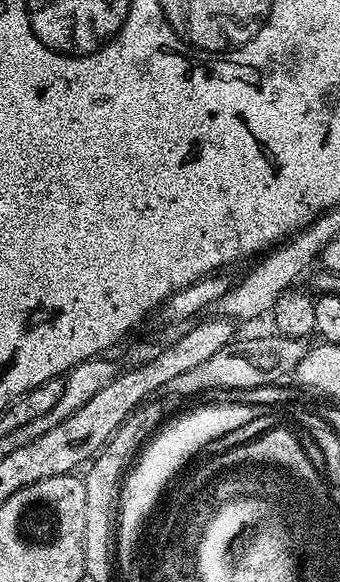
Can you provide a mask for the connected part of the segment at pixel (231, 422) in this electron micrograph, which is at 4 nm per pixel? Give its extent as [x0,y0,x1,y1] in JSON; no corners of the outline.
[115,403,266,559]

